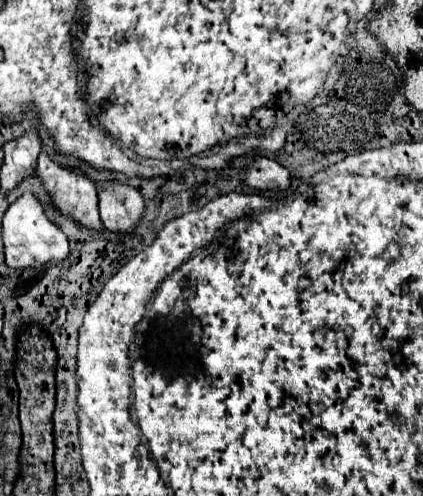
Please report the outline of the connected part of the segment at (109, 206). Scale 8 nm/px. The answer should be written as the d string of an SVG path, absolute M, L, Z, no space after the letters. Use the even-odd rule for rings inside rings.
M106 183L100 191L100 219L112 233L134 233L144 215L144 199L138 189Z

